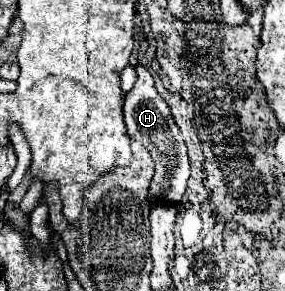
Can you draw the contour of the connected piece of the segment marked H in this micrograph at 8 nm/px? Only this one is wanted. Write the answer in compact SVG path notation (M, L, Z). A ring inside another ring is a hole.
M136 65L138 81L134 83L132 91L124 99L124 121L128 135L138 139L148 153L152 155L152 161L156 165L156 173L150 185L150 193L156 193L158 197L164 197L168 203L180 203L182 193L186 191L186 181L190 177L190 165L188 165L188 153L186 143L180 137L180 131L176 123L172 121L170 127L170 109L166 101L160 97L160 93L154 87L152 73L144 65Z

